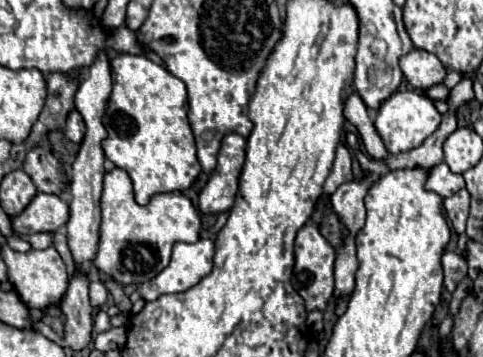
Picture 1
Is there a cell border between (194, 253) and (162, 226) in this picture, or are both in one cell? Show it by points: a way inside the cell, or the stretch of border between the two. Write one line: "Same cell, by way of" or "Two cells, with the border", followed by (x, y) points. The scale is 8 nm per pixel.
Two cells, with the border (138, 287), (155, 278), (160, 271), (163, 271), (168, 266), (173, 246), (176, 243), (195, 243), (201, 239)

